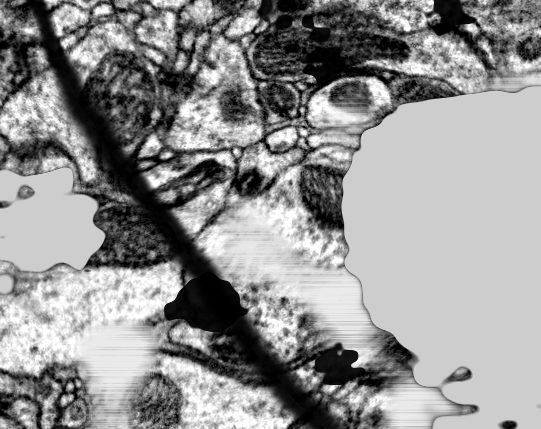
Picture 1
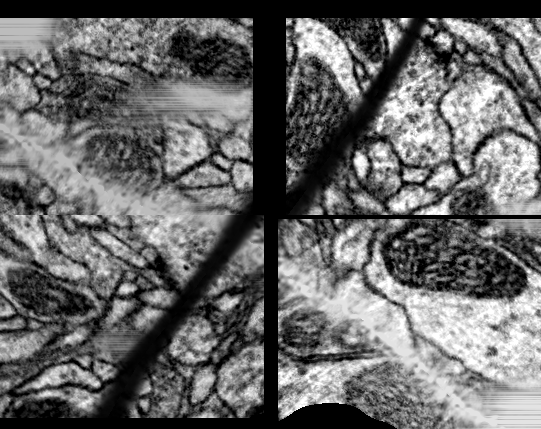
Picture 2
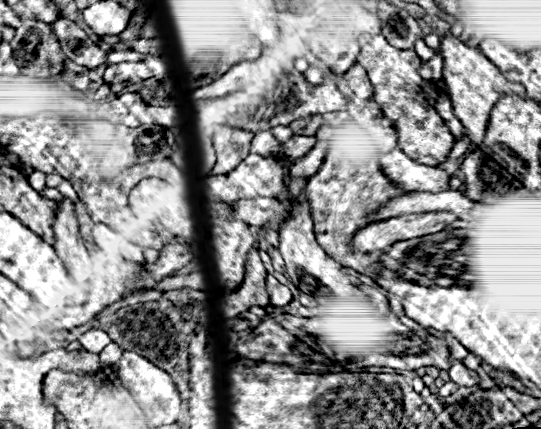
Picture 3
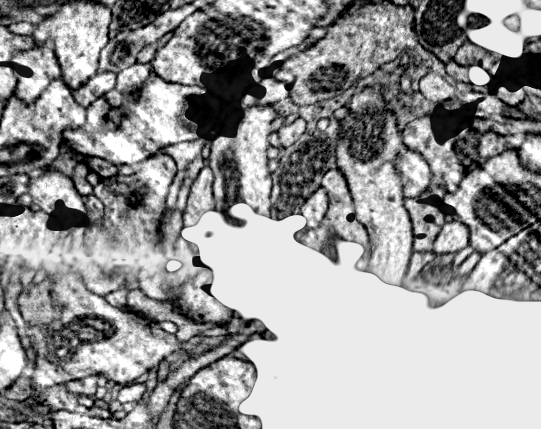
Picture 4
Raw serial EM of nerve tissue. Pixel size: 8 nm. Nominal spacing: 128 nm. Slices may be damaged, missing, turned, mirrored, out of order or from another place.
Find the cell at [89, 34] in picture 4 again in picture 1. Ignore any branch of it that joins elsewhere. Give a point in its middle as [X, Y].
[56, 109]

